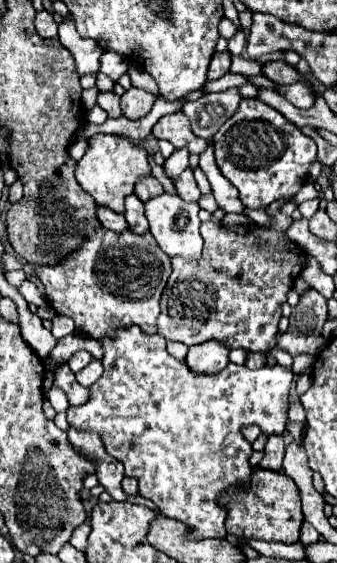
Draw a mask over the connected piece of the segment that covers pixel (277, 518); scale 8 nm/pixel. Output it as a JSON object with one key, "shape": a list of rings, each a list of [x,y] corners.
{"shape":[[[256,469],[252,475],[250,489],[240,491],[232,487],[226,491],[226,495],[222,495],[220,503],[228,509],[226,529],[230,535],[236,535],[242,539],[282,541],[282,543],[296,543],[300,537],[300,525],[304,521],[300,491],[296,483],[282,471]]]}

